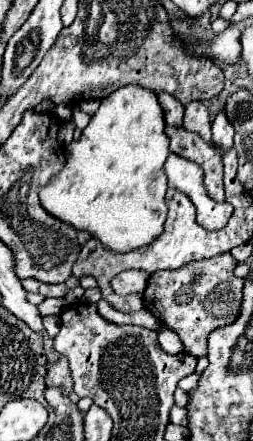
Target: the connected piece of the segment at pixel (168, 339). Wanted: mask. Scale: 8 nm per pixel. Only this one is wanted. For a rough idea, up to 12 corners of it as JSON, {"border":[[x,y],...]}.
{"border":[[168,329],[158,333],[158,343],[166,353],[184,351],[176,333]]}

